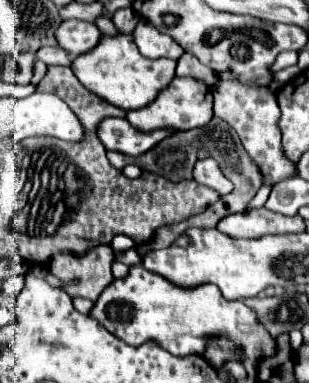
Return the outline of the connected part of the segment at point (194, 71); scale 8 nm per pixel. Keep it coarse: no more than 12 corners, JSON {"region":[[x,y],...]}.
{"region":[[182,54],[176,76],[192,76],[214,86],[218,76],[192,54]]}

